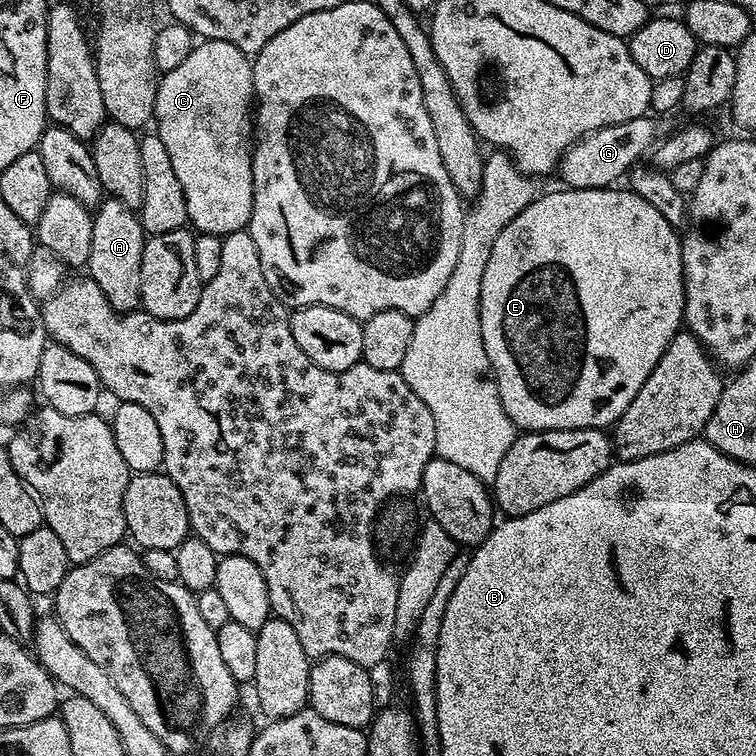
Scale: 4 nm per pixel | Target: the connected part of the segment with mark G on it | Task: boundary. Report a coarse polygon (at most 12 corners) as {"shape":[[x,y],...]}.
{"shape":[[651,115],[583,136],[558,165],[564,188],[610,188],[657,143]]}

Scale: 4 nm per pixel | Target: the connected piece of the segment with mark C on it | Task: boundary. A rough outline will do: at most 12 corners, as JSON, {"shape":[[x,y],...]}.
{"shape":[[201,39],[159,77],[154,132],[188,224],[254,202],[252,60]]}

